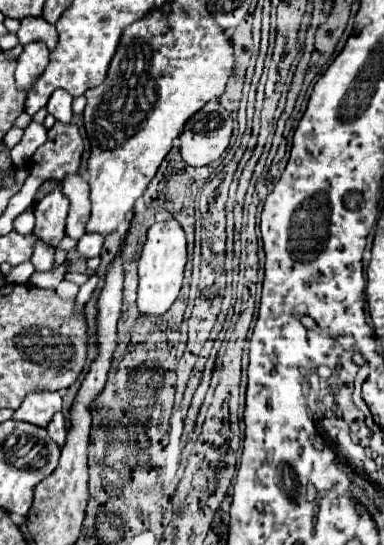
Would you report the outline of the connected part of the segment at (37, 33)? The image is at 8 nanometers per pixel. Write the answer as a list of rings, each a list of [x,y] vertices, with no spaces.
[[[42,16],[20,20],[20,30],[16,32],[16,36],[18,36],[20,44],[30,44],[30,42],[42,40],[42,42],[46,42],[46,46],[50,50],[54,50],[56,42],[58,42],[56,28],[50,22],[46,22]]]

